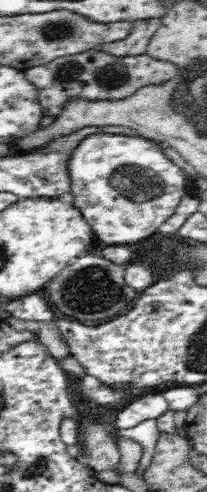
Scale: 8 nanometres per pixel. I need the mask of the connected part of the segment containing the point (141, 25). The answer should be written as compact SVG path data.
M160 18L136 20L131 27L130 35L126 39L112 43L102 43L94 47L95 51L102 51L115 56L135 56L146 54L148 43L160 29Z

